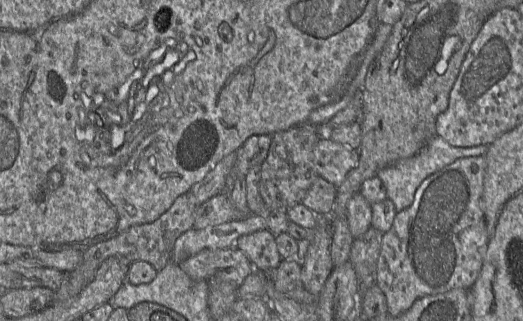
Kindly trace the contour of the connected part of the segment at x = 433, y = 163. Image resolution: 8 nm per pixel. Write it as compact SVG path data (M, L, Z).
M436 135L413 157L401 159L377 172L385 190L386 196L394 205L396 212L408 208L414 200L414 195L420 184L430 175L438 172L455 160L469 156L485 155L488 151L486 144L473 147L455 147L445 139Z

